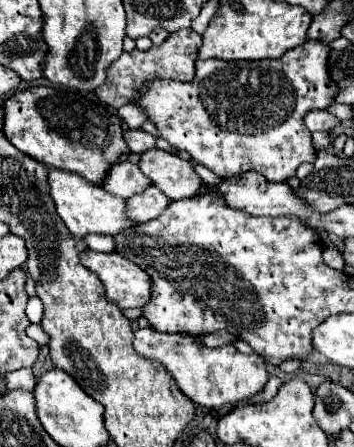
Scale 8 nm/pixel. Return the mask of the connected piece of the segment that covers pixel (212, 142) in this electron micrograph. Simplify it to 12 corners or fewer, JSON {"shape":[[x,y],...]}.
{"shape":[[329,47],[197,61],[133,103],[219,177],[285,181],[333,103]]}

